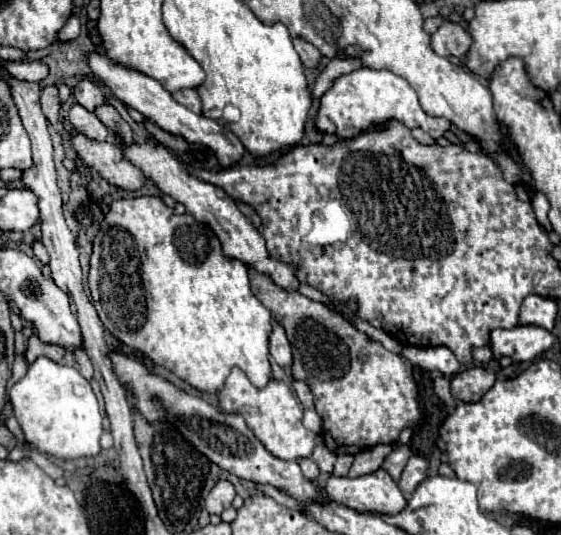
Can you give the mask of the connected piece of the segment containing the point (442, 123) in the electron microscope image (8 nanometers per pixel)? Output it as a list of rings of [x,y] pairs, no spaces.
[[[359,68],[333,80],[333,86],[321,96],[313,124],[323,134],[331,132],[337,134],[339,138],[353,138],[365,128],[381,124],[389,118],[401,120],[409,128],[423,128],[433,138],[443,136],[451,126],[451,122],[445,118],[435,118],[425,114],[417,102],[415,90],[401,76],[389,70],[371,70],[371,68]]]

